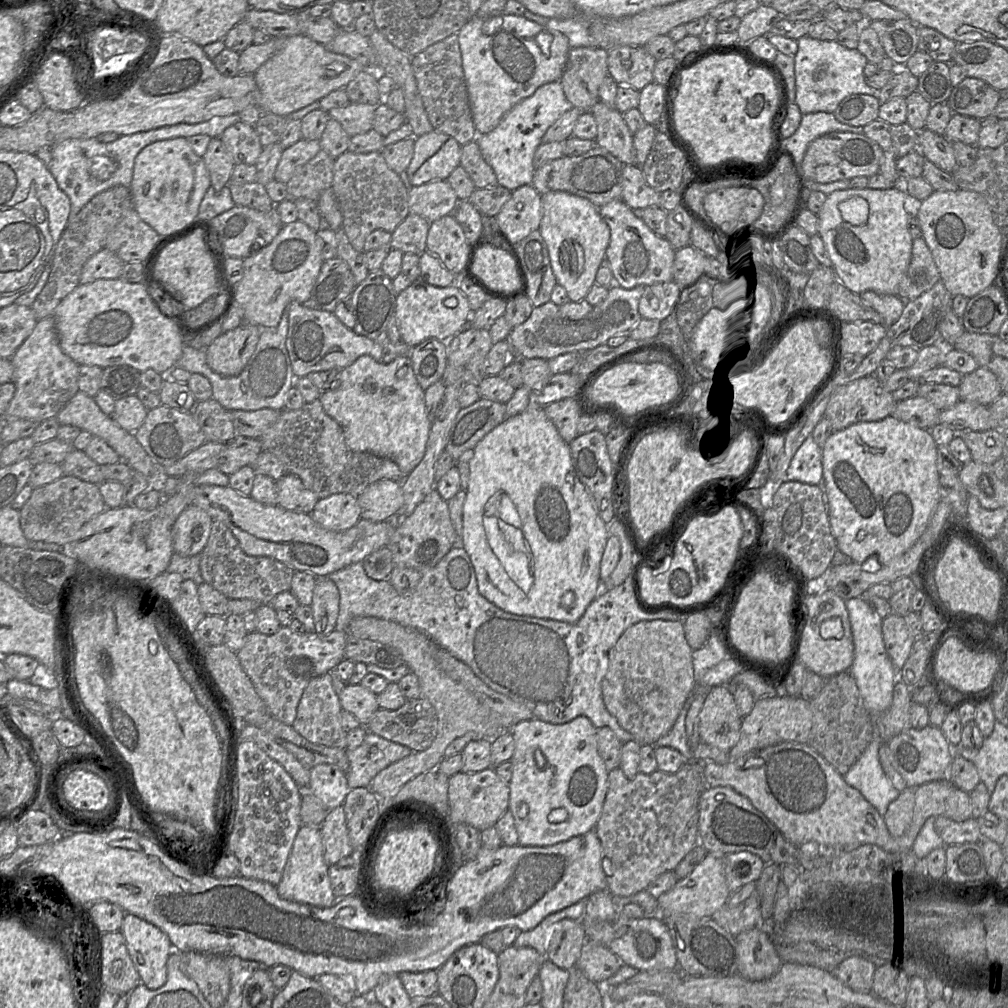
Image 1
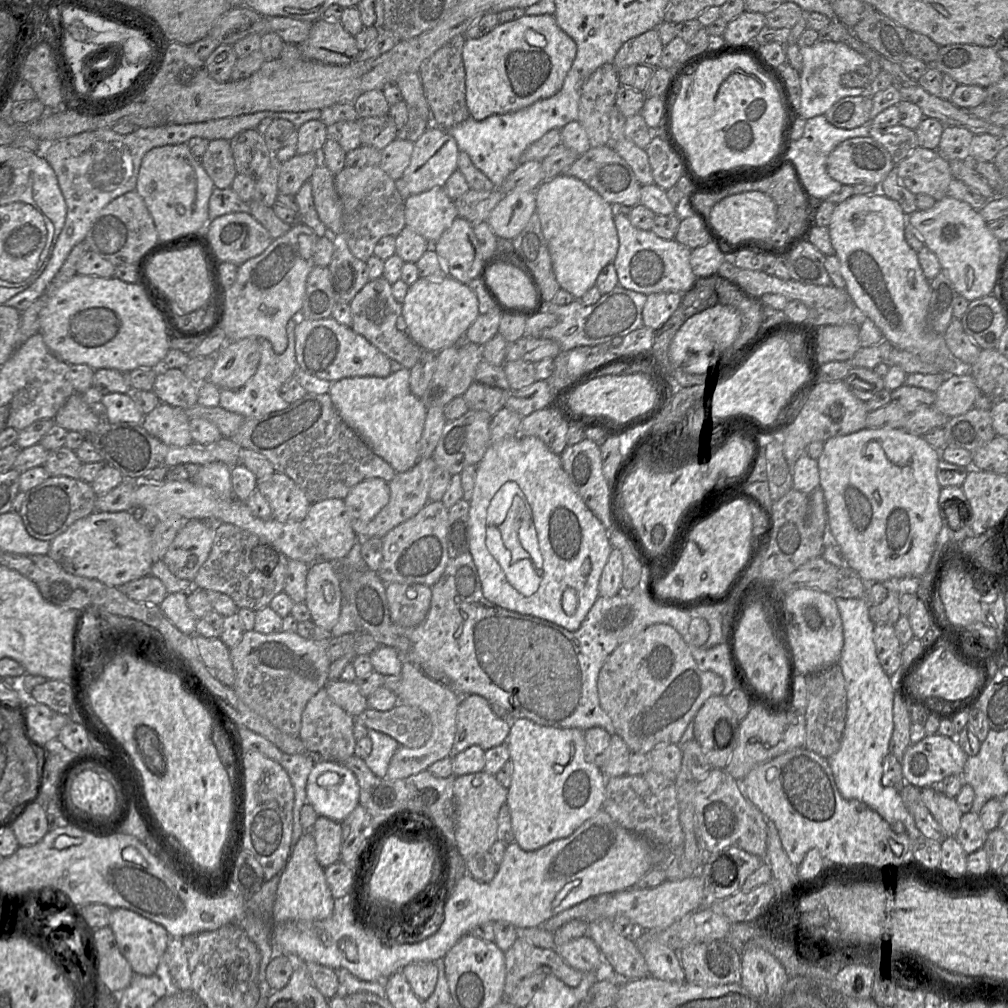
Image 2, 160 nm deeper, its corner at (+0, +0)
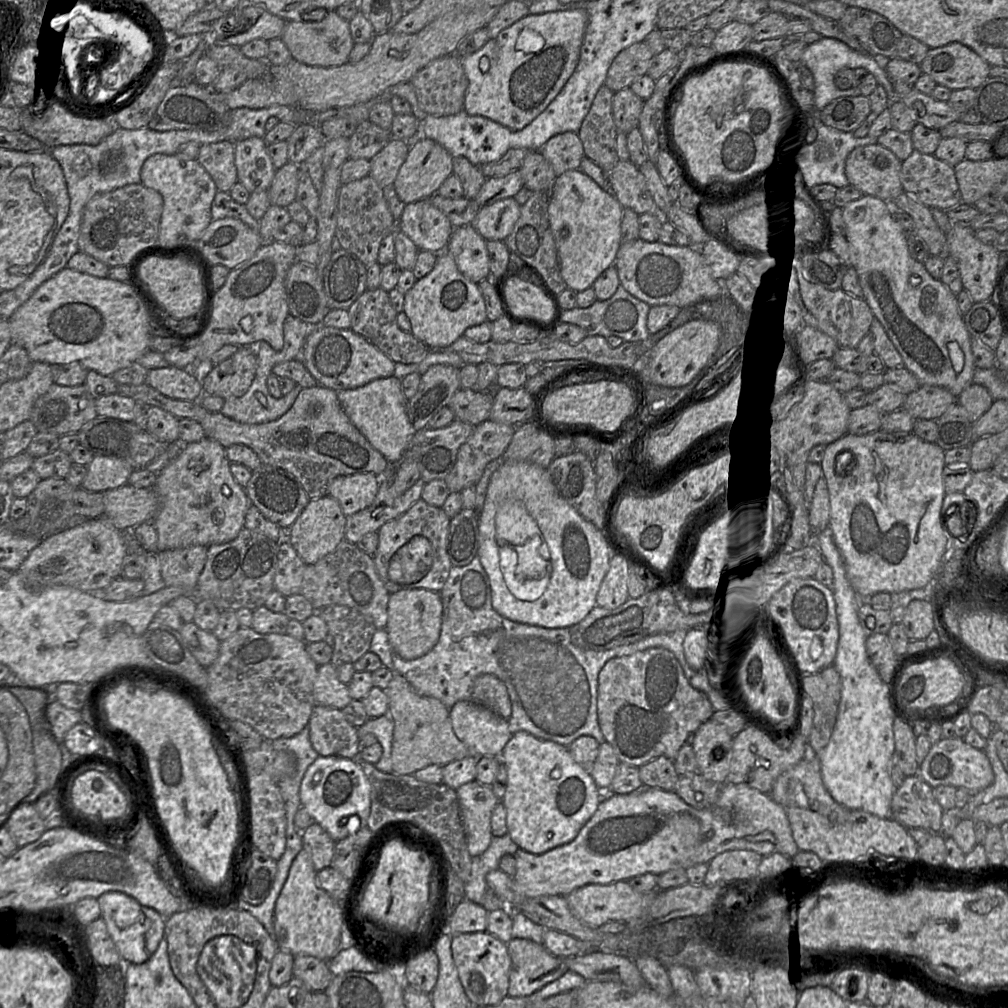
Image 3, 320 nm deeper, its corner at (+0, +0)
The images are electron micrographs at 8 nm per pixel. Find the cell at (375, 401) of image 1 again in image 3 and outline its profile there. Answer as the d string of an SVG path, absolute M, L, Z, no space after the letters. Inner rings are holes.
M395 376L380 378L349 390L340 390L337 398L353 425L378 450L389 464L398 464L417 432L407 415L407 399L402 391L401 380Z

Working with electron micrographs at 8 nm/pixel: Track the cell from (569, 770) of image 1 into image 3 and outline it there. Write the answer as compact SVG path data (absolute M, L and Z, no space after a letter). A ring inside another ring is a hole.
M526 731L514 733L499 758L507 770L506 791L500 800L506 810L507 833L519 848L532 854L542 854L574 840L595 813L600 801L614 794L609 788L598 788L590 771L575 762L568 747L536 738Z

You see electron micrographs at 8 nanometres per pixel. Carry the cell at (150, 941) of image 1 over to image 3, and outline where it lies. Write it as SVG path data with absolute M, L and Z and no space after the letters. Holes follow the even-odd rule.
M108 891L97 898L108 933L123 963L141 964L156 951L164 937L165 918L156 910L141 905L133 897L120 892Z

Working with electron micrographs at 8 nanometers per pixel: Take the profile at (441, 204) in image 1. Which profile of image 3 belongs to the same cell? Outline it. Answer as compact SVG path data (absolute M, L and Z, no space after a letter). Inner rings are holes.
M429 199L407 204L398 221L398 230L407 235L419 250L436 254L446 250L454 228L448 217Z

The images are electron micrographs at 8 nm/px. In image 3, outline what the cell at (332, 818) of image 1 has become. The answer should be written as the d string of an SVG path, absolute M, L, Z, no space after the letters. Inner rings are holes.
M317 822L301 832L303 848L309 852L315 870L318 872L329 867L334 855L336 841Z

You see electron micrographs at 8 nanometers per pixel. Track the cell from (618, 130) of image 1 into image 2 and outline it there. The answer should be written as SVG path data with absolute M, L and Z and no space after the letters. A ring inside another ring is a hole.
M623 138L619 142L611 142L610 139L608 146L611 146L626 161L642 186L654 184L648 155L644 149L639 148L627 138Z

